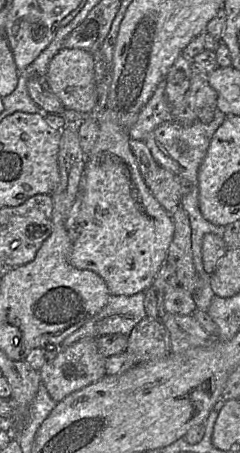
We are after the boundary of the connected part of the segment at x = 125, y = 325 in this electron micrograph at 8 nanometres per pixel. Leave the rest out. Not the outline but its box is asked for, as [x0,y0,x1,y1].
[56,292,146,351]

